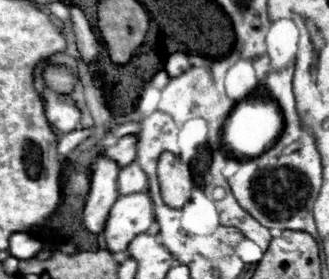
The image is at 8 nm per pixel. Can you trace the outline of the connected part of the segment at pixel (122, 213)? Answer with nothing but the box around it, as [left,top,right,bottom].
[104,192,154,254]

